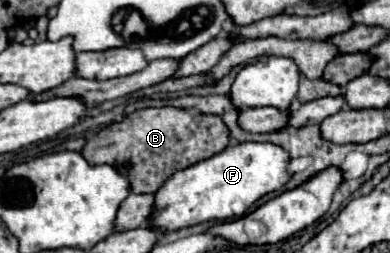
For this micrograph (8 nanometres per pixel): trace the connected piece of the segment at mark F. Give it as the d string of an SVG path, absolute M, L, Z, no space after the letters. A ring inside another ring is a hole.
M238 143L232 147L226 147L222 153L216 153L214 157L200 161L198 165L186 167L178 173L174 173L156 193L154 193L154 211L148 217L148 227L156 227L158 231L176 231L182 227L198 225L204 221L226 221L242 217L248 207L258 201L262 195L272 193L286 185L288 181L288 153L282 147L276 147L272 143Z

